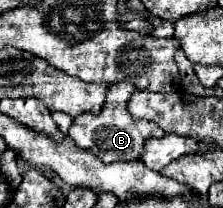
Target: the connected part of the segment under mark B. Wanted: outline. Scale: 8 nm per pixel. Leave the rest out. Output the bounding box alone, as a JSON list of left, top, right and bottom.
[68,81,164,161]

